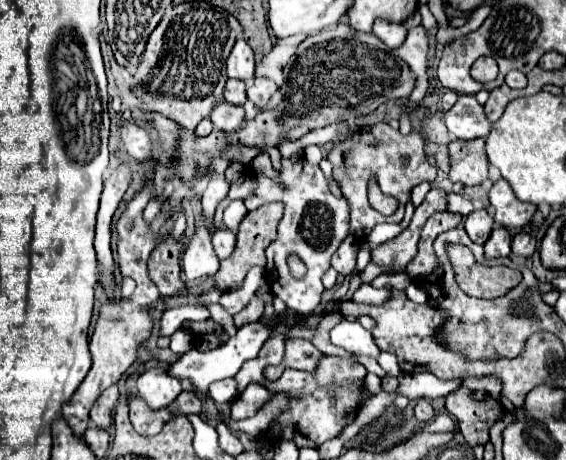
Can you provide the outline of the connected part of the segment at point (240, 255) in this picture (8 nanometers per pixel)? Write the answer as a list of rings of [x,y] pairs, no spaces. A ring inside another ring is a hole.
[[[267,203],[267,205],[263,205],[263,207],[255,209],[255,211],[249,211],[243,217],[243,221],[239,225],[239,235],[237,235],[235,251],[231,253],[229,259],[221,261],[221,267],[219,267],[217,275],[215,275],[215,285],[219,289],[231,289],[235,285],[241,285],[241,281],[245,279],[247,271],[253,265],[265,267],[265,247],[275,239],[281,215],[283,215],[283,203]]]

